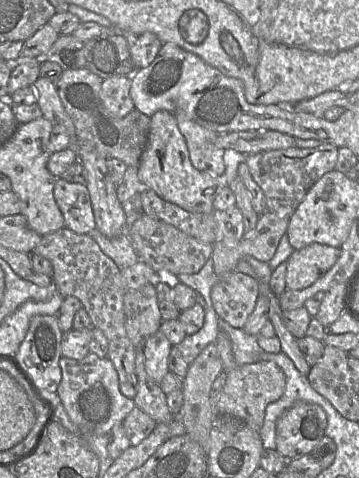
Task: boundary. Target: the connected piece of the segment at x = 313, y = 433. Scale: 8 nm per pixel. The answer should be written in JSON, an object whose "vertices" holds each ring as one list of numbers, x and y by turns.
{"vertices":[[299,401,276,422,276,450,287,460,310,454,325,436,327,416,317,404]]}

